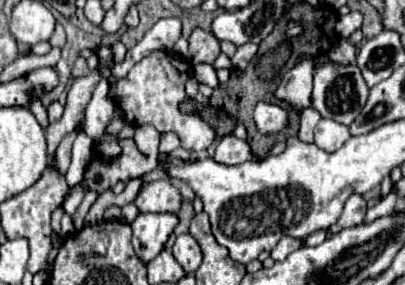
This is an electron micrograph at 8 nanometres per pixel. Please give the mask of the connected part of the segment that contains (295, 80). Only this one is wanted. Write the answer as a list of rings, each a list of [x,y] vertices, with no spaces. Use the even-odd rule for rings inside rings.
[[[301,57],[295,67],[291,67],[279,89],[277,89],[277,99],[283,99],[287,103],[291,103],[297,111],[303,109],[303,107],[309,107],[311,105],[311,83],[313,83],[313,69],[315,69],[315,63],[313,63],[313,57]]]

